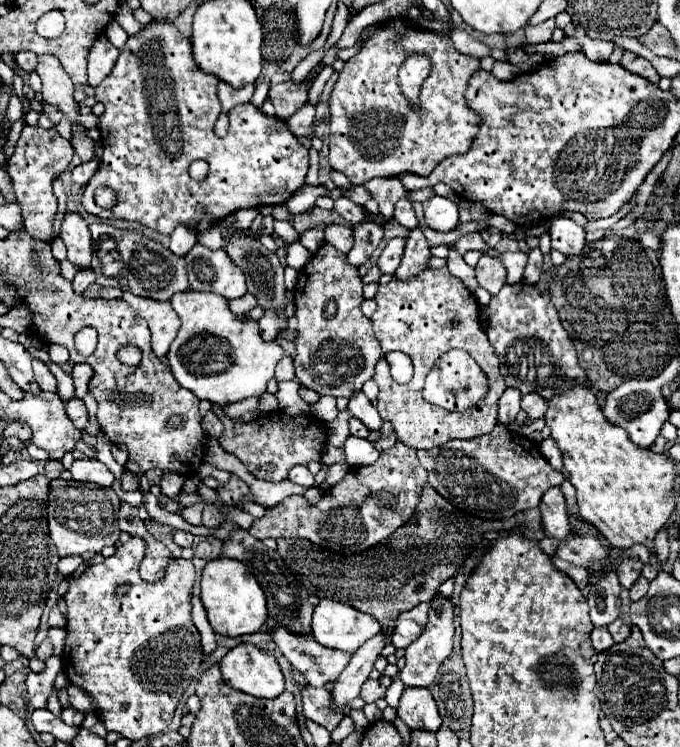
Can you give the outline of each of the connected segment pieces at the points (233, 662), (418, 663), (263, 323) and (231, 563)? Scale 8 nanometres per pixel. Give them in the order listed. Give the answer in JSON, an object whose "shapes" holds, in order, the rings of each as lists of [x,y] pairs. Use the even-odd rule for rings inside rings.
{"shapes":[[[[239,644],[219,662],[227,686],[257,698],[277,698],[285,680],[277,660],[253,644]]],[[[435,594],[435,598],[431,600],[429,622],[425,626],[425,632],[413,644],[409,644],[409,648],[405,650],[407,664],[399,672],[399,676],[401,676],[401,680],[403,680],[405,686],[417,686],[417,688],[431,688],[433,686],[441,662],[453,650],[453,634],[455,634],[455,626],[453,626],[453,604],[451,604],[449,598],[443,598],[443,596]]],[[[235,232],[231,238],[225,238],[225,250],[229,258],[241,268],[241,272],[247,276],[247,290],[257,298],[257,306],[263,308],[263,316],[259,320],[259,330],[263,340],[277,342],[277,336],[281,330],[287,330],[287,316],[285,316],[285,284],[283,284],[283,266],[275,252],[269,252],[261,246],[259,240],[243,236],[243,232]]],[[[215,558],[205,564],[201,578],[201,600],[205,604],[211,628],[223,636],[243,636],[259,632],[267,620],[265,594],[255,576],[251,576],[249,568],[239,560]]]]}

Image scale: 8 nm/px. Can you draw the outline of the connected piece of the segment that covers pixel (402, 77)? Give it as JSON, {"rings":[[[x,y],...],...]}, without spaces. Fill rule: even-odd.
{"rings":[[[423,54],[407,56],[407,62],[403,62],[399,68],[399,88],[409,98],[415,110],[419,110],[419,90],[429,72],[431,72],[431,60],[427,60],[427,56]]]}

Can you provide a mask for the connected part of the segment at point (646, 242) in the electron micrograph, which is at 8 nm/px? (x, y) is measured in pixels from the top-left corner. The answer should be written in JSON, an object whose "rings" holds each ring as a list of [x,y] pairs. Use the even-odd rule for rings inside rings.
{"rings":[[[643,232],[641,234],[641,244],[643,246],[647,246],[647,248],[651,248],[651,250],[661,250],[661,238],[659,238],[659,234],[657,232]]]}

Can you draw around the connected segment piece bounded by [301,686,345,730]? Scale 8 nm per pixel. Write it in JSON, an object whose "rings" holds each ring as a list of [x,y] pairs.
{"rings":[[[305,686],[301,690],[303,696],[303,712],[309,720],[323,724],[327,730],[333,730],[341,720],[343,720],[343,712],[331,712],[331,692],[327,692],[325,688],[313,688],[313,686]]]}

